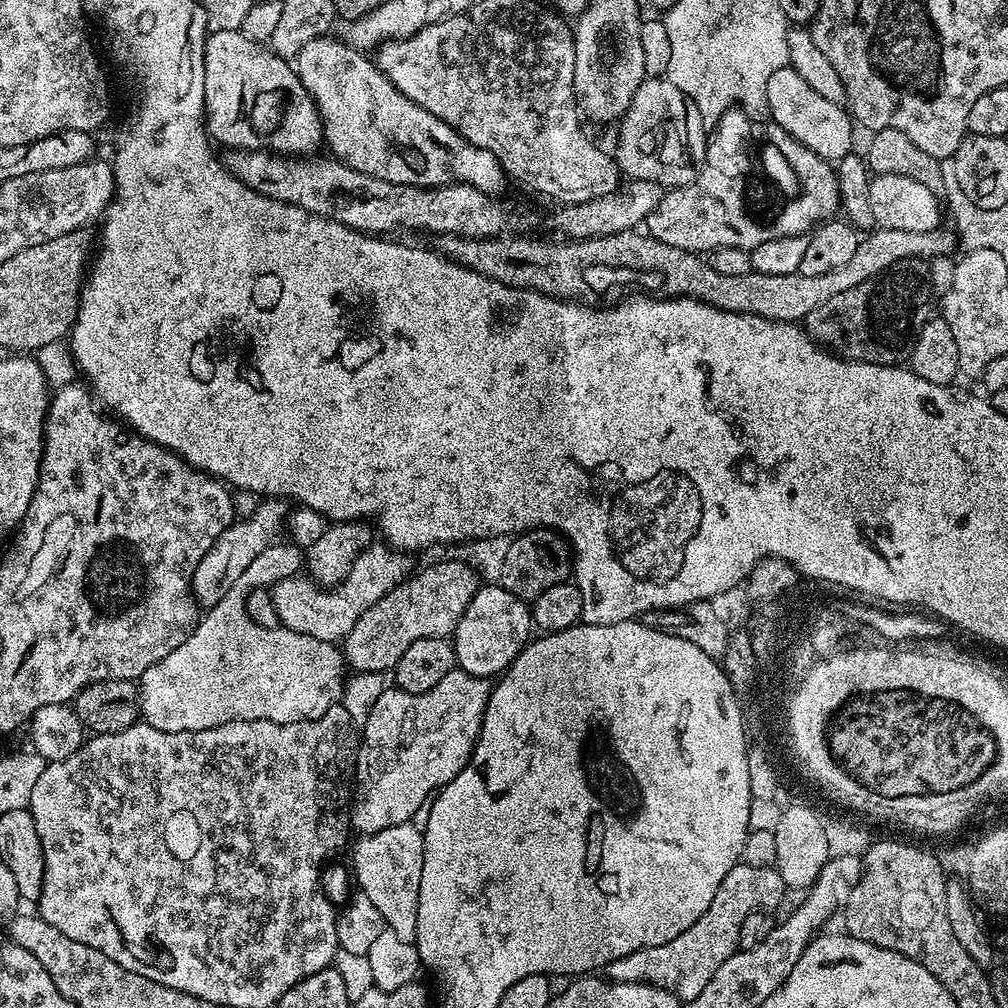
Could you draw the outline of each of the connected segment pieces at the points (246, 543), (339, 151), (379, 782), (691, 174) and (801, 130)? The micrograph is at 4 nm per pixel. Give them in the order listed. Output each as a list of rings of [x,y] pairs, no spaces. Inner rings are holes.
[[[267,497],[261,499],[255,509],[248,515],[237,519],[215,540],[214,546],[207,551],[195,568],[190,581],[190,590],[196,602],[204,608],[216,605],[232,589],[238,577],[246,570],[250,563],[262,552],[262,550],[275,543],[290,508],[279,497]]]
[[[331,35],[319,36],[294,57],[296,76],[304,83],[304,89],[311,96],[313,105],[320,114],[322,140],[332,147],[331,155],[335,159],[349,164],[367,176],[385,180],[391,184],[412,186],[414,188],[444,188],[448,184],[469,184],[486,195],[496,198],[501,194],[506,181],[504,168],[490,154],[474,146],[467,138],[461,136],[451,124],[439,120],[430,110],[416,104],[406,94],[392,84],[390,78],[363,51],[341,40],[332,40]]]
[[[460,674],[438,682],[438,686],[426,690],[426,694],[410,694],[394,687],[378,698],[369,717],[363,722],[360,751],[356,754],[351,827],[355,831],[357,828],[360,836],[377,836],[382,830],[409,823],[415,811],[425,807],[433,793],[456,779],[476,747],[477,733],[464,731],[468,724],[476,726],[483,721],[488,711],[488,701],[493,695],[488,684],[491,683],[483,676]]]
[[[648,78],[638,86],[635,98],[625,110],[619,121],[620,137],[616,140],[614,159],[625,177],[633,180],[645,180],[659,184],[661,189],[681,188],[696,180],[704,166],[704,156],[708,152],[709,137],[704,136],[706,125],[702,114],[698,114],[698,106],[688,99],[678,86],[674,86],[667,78]]]
[[[785,66],[770,74],[770,82],[766,86],[766,98],[767,115],[771,123],[786,130],[795,140],[802,142],[802,146],[814,150],[814,154],[818,154],[822,159],[839,162],[846,153],[853,151],[854,121],[851,115],[841,105],[822,98],[822,94],[813,90],[792,67]]]

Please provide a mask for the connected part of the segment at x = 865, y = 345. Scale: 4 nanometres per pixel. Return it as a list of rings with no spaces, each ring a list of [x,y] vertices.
[[[903,260],[890,266],[882,274],[866,282],[858,282],[858,286],[850,286],[850,290],[842,290],[842,294],[830,298],[830,302],[808,315],[806,331],[817,344],[839,354],[843,359],[855,360],[858,364],[903,365],[909,359],[910,345],[914,339],[912,315],[923,302],[924,288],[926,292],[928,287],[927,263],[922,260]]]

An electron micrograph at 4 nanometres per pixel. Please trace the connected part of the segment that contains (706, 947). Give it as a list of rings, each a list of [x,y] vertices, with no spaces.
[[[743,862],[736,864],[726,874],[726,878],[722,878],[722,886],[718,886],[718,894],[714,894],[714,902],[710,902],[706,914],[697,916],[694,926],[690,926],[690,930],[682,930],[678,934],[678,938],[665,940],[662,946],[640,948],[628,956],[618,956],[614,962],[606,965],[607,979],[613,984],[649,984],[674,994],[681,1002],[698,998],[698,994],[702,994],[706,982],[710,982],[710,978],[714,978],[718,966],[722,966],[722,962],[726,962],[726,958],[733,956],[740,948],[740,931],[746,914],[761,910],[776,910],[776,907],[783,902],[784,895],[786,895],[786,889],[782,878],[776,873],[775,867],[762,869]]]

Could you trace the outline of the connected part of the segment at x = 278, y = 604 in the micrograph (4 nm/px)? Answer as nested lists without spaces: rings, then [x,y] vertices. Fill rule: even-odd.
[[[384,542],[376,543],[369,543],[358,554],[344,580],[335,586],[321,586],[304,574],[289,574],[285,580],[271,585],[274,610],[278,610],[281,625],[310,638],[343,641],[350,634],[350,630],[354,630],[354,622],[358,622],[358,618],[362,618],[362,614],[370,610],[370,606],[378,602],[378,598],[397,588],[409,575],[409,557],[403,551]]]

